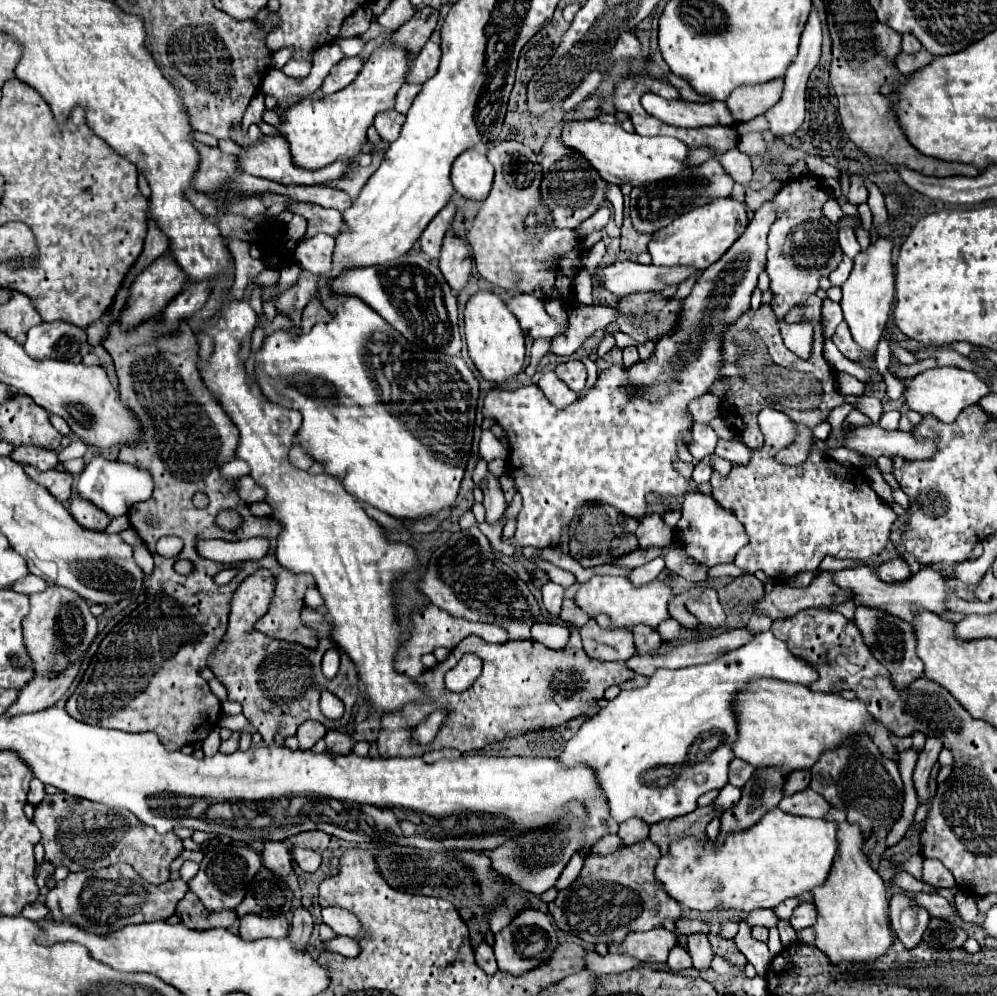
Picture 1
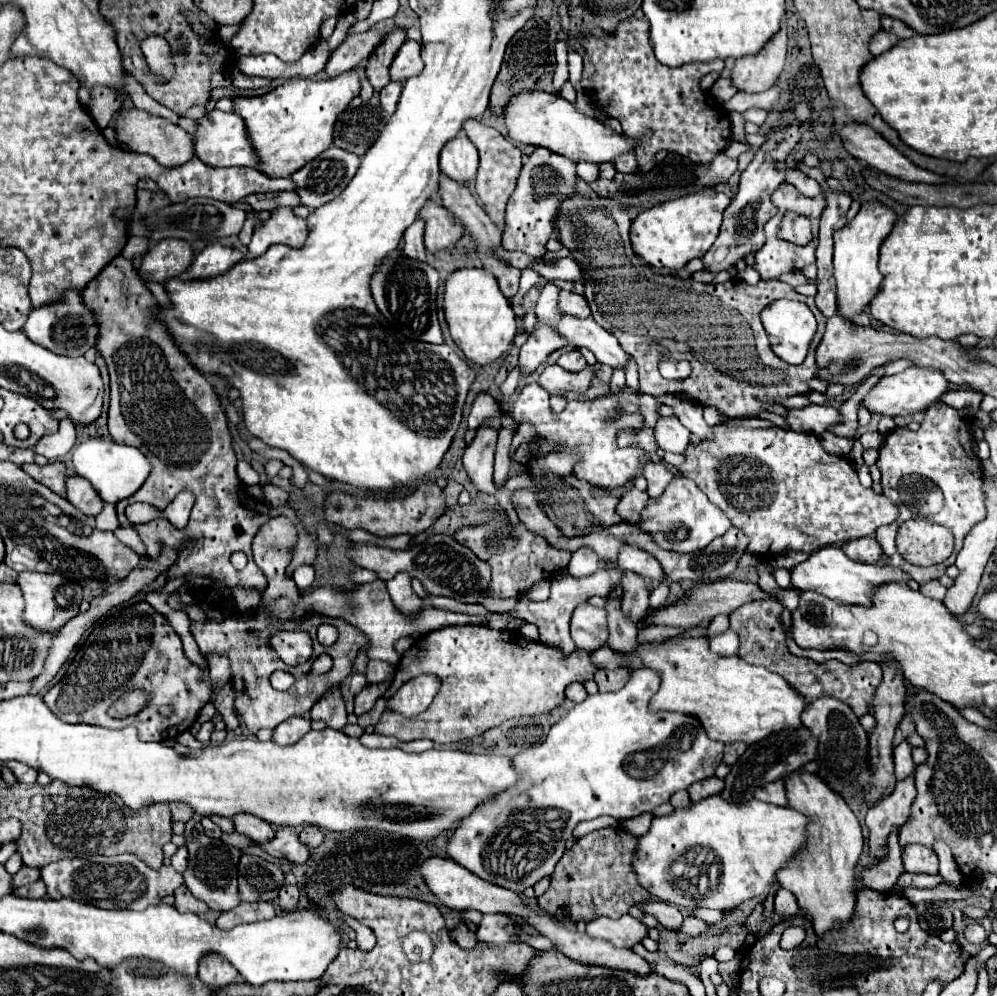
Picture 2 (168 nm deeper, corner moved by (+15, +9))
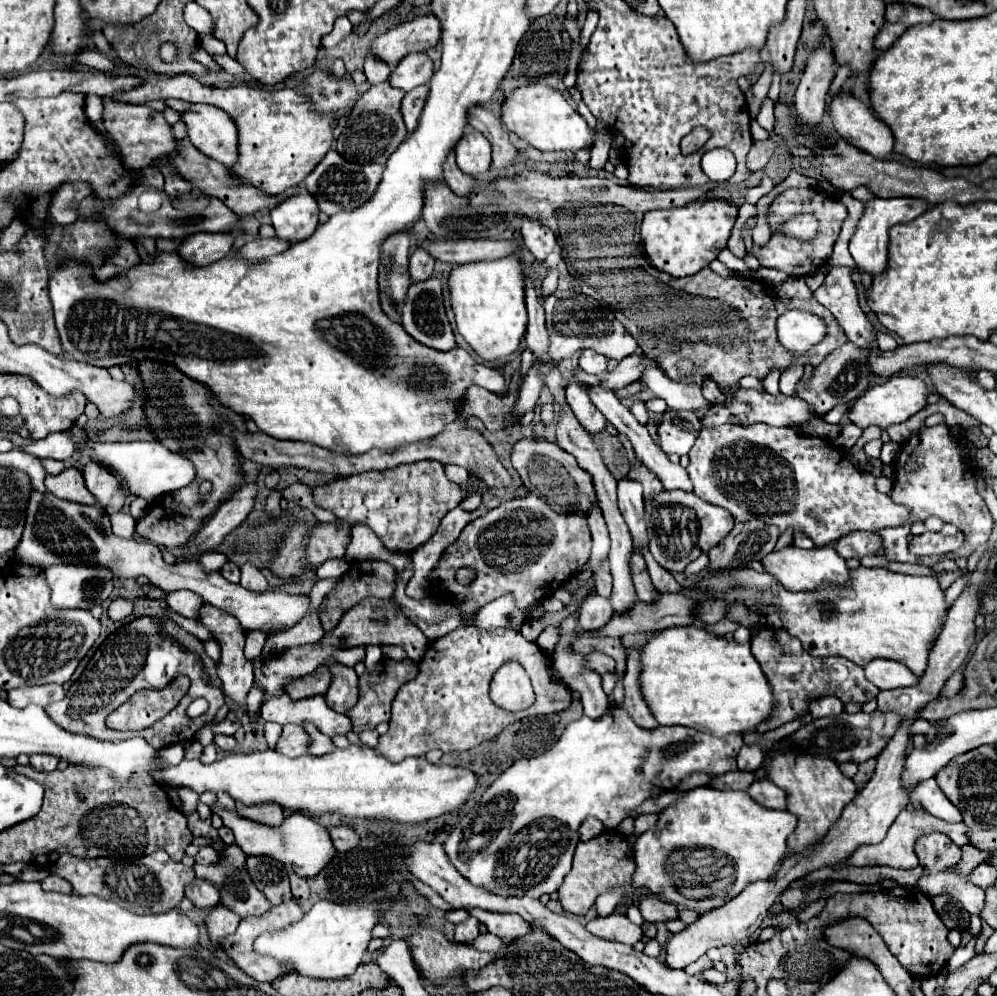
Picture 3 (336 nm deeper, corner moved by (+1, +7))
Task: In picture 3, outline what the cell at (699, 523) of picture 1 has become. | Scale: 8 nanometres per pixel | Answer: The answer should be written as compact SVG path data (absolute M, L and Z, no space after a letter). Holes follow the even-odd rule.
M663 489L651 501L645 503L645 519L647 519L647 535L649 535L649 551L655 561L667 571L683 571L691 561L695 561L701 553L715 547L723 541L731 527L735 525L733 517L727 509L705 503L695 493L687 491L667 491Z

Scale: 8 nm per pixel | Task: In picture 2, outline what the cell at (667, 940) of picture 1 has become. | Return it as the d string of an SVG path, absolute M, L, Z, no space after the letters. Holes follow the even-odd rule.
M623 915L619 919L599 917L591 923L587 923L589 937L605 939L611 945L627 947L627 949L633 949L633 945L641 943L647 937L647 933L649 933L649 929L639 919L633 919L631 915Z

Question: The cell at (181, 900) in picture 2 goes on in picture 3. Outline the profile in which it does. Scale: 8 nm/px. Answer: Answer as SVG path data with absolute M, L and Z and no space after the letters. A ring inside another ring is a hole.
M195 879L185 887L185 897L189 897L199 909L213 909L219 903L219 889L207 879Z

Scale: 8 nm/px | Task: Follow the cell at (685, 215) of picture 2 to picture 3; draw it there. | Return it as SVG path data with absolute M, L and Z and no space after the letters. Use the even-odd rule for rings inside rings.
M721 199L693 201L685 207L647 211L641 223L645 257L655 269L669 273L671 277L695 275L697 271L707 267L713 259L717 259L719 251L727 247L727 239L731 235L735 219L737 207Z

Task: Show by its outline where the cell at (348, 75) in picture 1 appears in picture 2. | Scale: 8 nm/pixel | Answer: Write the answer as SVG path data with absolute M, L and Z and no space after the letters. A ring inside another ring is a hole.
M359 33L359 35L351 35L347 37L329 57L323 75L325 77L337 77L343 71L349 71L357 65L363 63L363 59L367 59L371 55L371 51L377 47L377 43L383 39L385 33Z

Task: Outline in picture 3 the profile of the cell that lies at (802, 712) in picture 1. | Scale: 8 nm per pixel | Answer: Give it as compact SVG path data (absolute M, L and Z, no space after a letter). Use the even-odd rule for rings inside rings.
M695 623L695 625L687 625L687 627L669 627L669 629L663 629L659 631L655 637L651 637L643 647L641 647L641 655L643 655L643 675L639 675L639 687L643 687L643 697L647 699L647 705L651 707L651 713L655 715L657 723L659 725L683 725L683 727L695 727L703 733L711 733L715 737L723 737L723 735L729 735L729 733L745 733L745 731L751 731L753 727L757 727L759 723L763 723L769 713L773 711L773 691L771 691L771 685L767 683L759 663L755 661L753 653L749 651L749 643L735 643L735 641L729 641L721 635L715 635L715 633L709 633L701 623Z

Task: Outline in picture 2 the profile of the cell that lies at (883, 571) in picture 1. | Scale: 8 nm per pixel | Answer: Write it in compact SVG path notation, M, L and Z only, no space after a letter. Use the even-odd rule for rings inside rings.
M875 537L849 541L841 549L847 553L849 559L853 559L857 563L877 563L883 557L883 549L877 545Z

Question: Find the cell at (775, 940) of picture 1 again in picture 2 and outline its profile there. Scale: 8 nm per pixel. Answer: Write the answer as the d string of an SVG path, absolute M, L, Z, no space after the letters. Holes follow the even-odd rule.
M795 771L785 777L785 787L789 807L807 817L809 841L805 849L777 873L777 881L795 895L803 915L811 919L815 933L825 935L833 927L847 925L855 913L855 885L859 881L855 865L863 851L861 825L847 803L837 793L829 791L817 775Z

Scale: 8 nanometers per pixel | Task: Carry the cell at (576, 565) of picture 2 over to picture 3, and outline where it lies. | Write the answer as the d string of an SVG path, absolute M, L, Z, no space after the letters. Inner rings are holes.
M593 505L593 509L589 509L587 523L589 523L591 535L593 535L593 551L591 551L589 567L595 567L609 553L609 533L607 533L607 525L605 525L605 519L603 519L601 509L597 505Z

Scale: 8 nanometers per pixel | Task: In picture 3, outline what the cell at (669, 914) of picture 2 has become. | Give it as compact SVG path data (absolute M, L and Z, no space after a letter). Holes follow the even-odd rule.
M645 895L637 901L637 907L643 915L645 921L669 921L669 919L677 919L677 907L667 903L667 901L661 901L659 897L651 897L651 895Z

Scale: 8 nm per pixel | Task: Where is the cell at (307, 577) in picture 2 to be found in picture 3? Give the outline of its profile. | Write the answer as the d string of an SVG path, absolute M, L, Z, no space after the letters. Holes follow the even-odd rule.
M327 559L317 569L317 575L319 575L319 579L339 579L343 575L343 571L345 571L345 567L343 567L341 559Z

